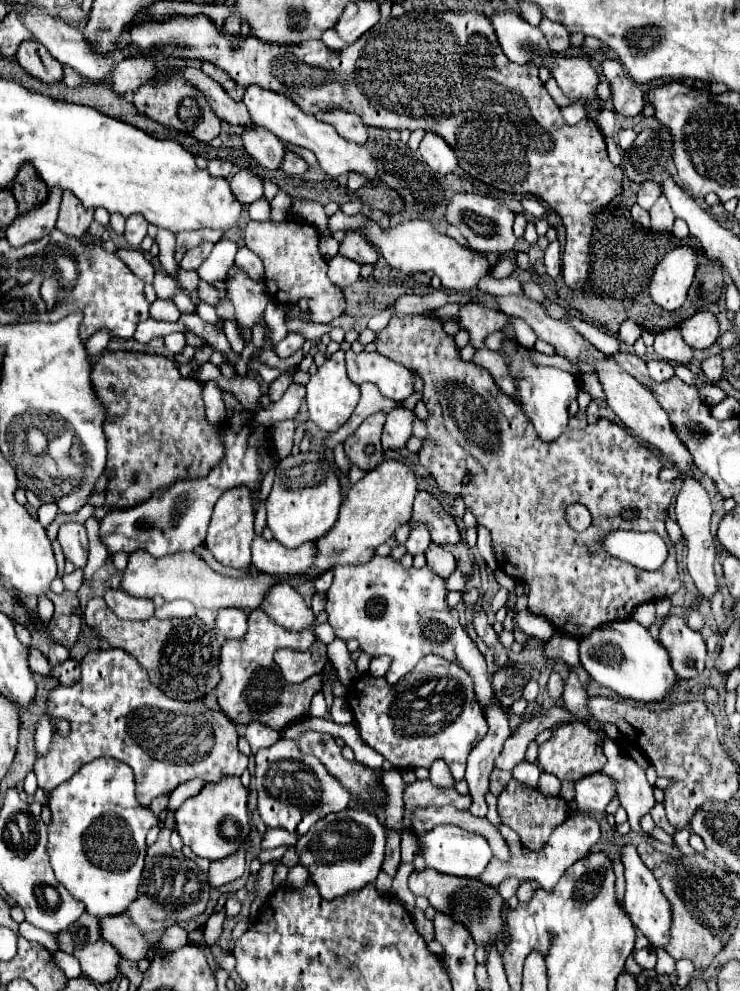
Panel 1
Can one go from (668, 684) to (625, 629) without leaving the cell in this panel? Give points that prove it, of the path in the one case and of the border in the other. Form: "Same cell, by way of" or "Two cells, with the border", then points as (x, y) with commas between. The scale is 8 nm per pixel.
Same cell, by way of (666, 684)

